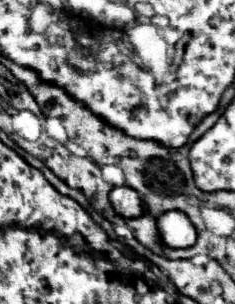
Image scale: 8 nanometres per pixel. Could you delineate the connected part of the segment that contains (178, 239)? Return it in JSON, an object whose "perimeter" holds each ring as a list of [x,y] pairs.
{"perimeter":[[[170,210],[158,218],[162,242],[170,248],[190,248],[196,244],[196,228],[184,212]]]}

